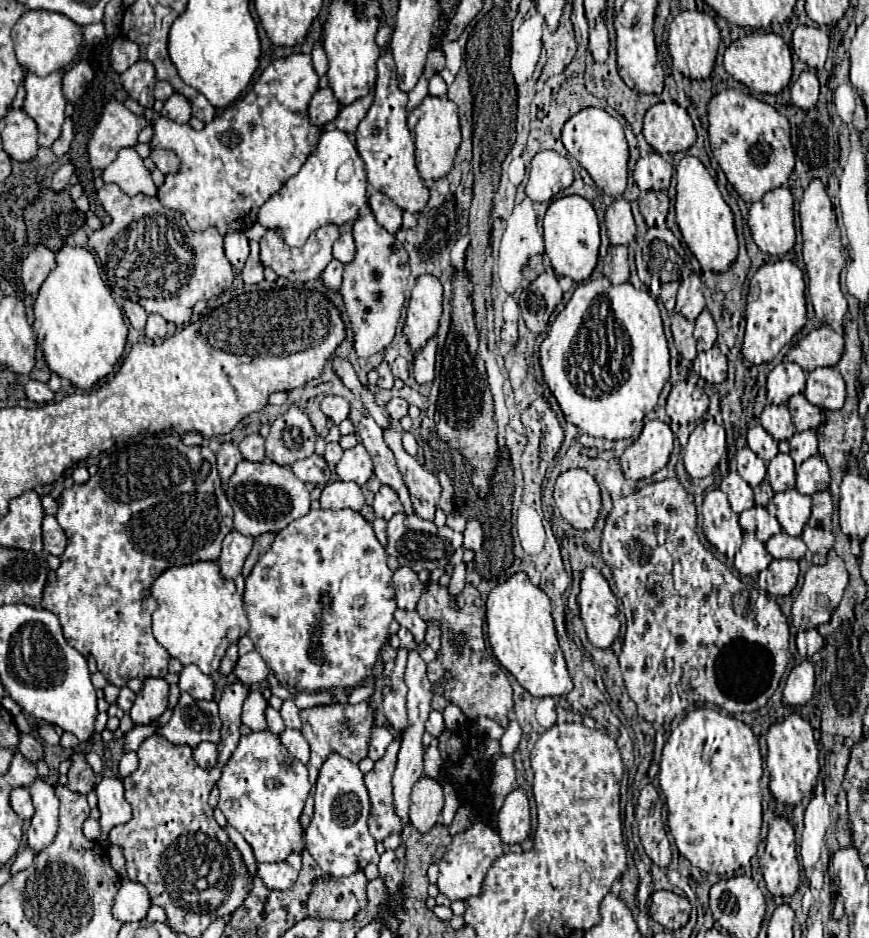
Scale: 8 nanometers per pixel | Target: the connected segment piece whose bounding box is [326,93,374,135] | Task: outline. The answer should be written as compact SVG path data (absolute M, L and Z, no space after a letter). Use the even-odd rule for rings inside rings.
M374 93L366 95L364 99L354 101L354 103L348 105L348 107L342 107L340 115L338 115L334 121L330 121L330 123L326 125L326 129L340 129L340 131L344 131L344 133L348 133L348 135L354 135L358 123L364 119L366 111L368 111L370 105L372 105L372 99L374 99Z

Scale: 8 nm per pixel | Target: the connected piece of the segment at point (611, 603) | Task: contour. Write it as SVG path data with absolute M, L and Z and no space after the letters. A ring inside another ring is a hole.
M588 567L582 575L578 605L590 643L600 649L610 649L620 631L618 603L608 581L594 567Z

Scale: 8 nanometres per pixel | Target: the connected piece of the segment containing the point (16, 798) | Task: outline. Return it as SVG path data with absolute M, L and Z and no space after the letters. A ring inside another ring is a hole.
M16 787L16 789L12 789L10 801L12 801L12 809L14 809L24 821L30 821L30 819L32 819L32 815L34 815L34 807L32 807L32 799L30 799L28 789L24 789L24 787Z

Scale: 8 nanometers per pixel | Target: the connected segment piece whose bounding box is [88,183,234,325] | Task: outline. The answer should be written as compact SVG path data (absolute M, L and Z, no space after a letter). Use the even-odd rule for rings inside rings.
M104 183L104 187L98 189L98 199L106 213L112 217L112 223L104 225L100 231L94 231L88 239L88 245L100 257L106 281L118 301L122 289L122 293L128 293L136 303L146 309L146 313L158 313L174 325L184 325L186 321L190 321L192 307L196 301L208 301L210 297L220 295L232 285L232 265L224 255L222 237L216 229L194 233L184 221L182 213L164 209L156 197L148 197L144 193L128 197L116 183Z

